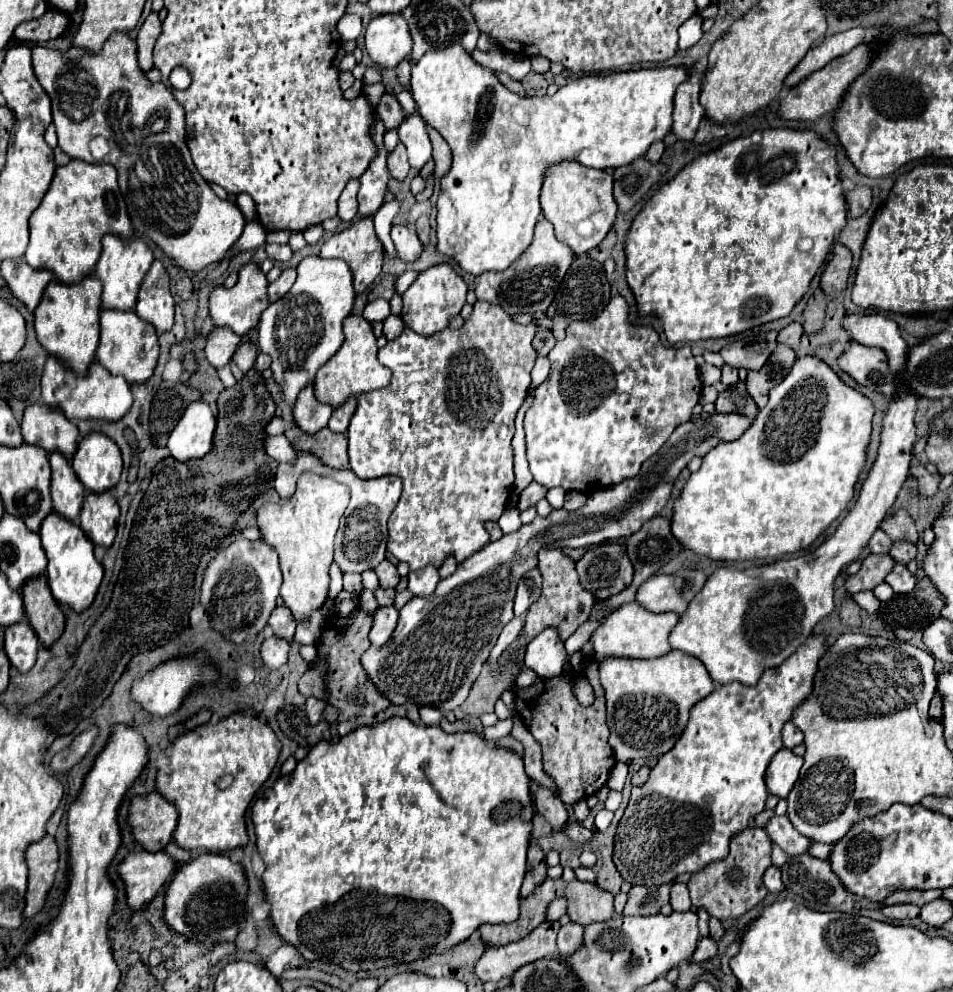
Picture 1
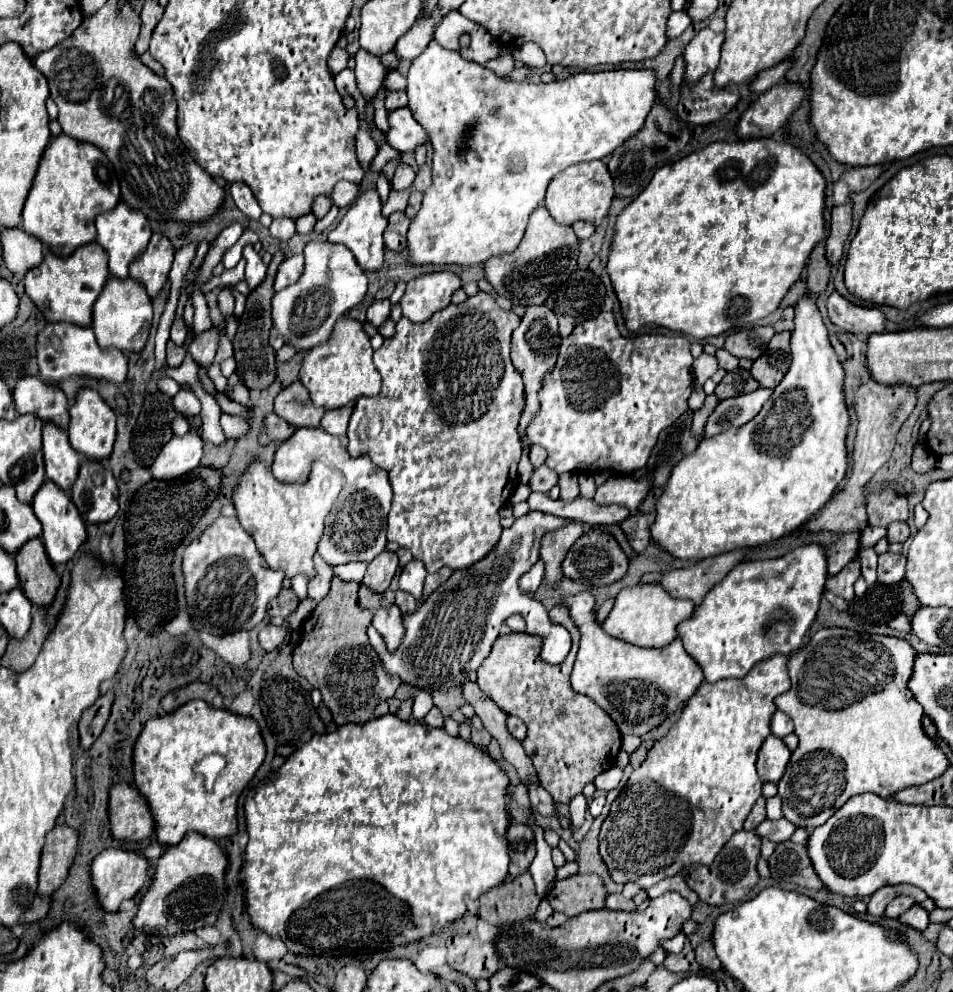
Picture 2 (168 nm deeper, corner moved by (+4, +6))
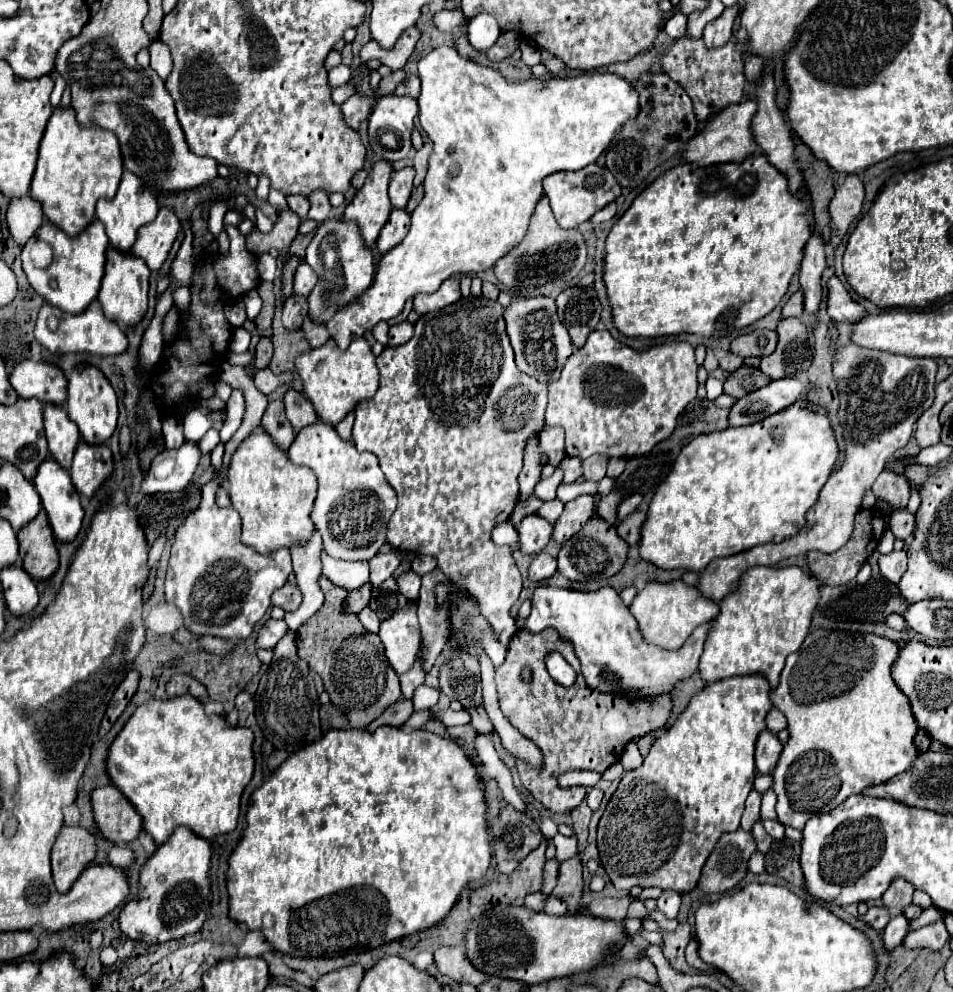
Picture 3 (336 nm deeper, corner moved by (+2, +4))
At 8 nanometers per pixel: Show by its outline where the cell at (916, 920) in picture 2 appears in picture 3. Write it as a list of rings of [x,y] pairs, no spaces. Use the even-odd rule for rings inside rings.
[[[897,914],[889,920],[889,924],[883,928],[881,938],[883,938],[883,946],[887,950],[893,950],[895,946],[899,946],[903,942],[903,938],[907,936],[907,918],[903,914]]]

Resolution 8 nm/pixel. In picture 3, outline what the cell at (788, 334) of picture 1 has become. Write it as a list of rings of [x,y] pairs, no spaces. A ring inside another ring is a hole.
[[[797,290],[783,306],[783,318],[803,318],[803,290]]]

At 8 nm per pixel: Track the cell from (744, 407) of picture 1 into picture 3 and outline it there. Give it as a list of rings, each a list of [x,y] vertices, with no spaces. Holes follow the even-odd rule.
[[[741,366],[733,374],[729,374],[729,378],[725,382],[725,394],[735,396],[735,398],[743,398],[743,396],[747,396],[747,394],[763,388],[769,382],[771,382],[771,378],[765,376],[765,374],[761,374],[759,368]]]

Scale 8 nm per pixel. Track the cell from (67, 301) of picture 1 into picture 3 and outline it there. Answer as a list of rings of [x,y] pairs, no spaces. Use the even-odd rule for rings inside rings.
[[[95,220],[93,226],[89,226],[89,230],[83,230],[81,234],[77,234],[77,238],[69,238],[69,234],[57,230],[57,226],[53,226],[51,222],[45,222],[37,230],[35,238],[41,238],[51,244],[53,262],[45,270],[35,268],[27,254],[29,248],[27,246],[23,248],[23,270],[25,270],[31,286],[53,306],[57,306],[69,314],[83,312],[89,306],[89,302],[93,302],[99,294],[103,268],[105,268],[105,252],[109,248],[109,240],[105,238],[105,226],[101,226],[101,222]]]

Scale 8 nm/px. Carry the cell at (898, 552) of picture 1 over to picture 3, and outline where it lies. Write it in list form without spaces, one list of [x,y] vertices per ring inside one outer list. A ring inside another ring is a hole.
[[[907,508],[897,510],[897,512],[891,516],[889,528],[891,528],[891,532],[895,534],[895,538],[905,540],[905,538],[911,536],[913,530],[915,530],[915,516],[913,516]]]

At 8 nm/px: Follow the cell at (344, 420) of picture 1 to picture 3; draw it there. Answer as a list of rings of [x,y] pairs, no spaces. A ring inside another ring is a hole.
[[[349,412],[349,414],[345,416],[345,420],[341,420],[341,422],[335,426],[335,430],[339,432],[339,436],[341,436],[341,438],[351,440],[351,428],[353,428],[353,420],[355,420],[355,414],[353,414],[353,412]]]

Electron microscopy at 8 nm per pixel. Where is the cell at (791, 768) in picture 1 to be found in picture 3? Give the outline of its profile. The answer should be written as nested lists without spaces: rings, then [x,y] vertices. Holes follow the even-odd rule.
[[[763,730],[757,738],[755,746],[755,768],[761,774],[771,774],[777,766],[779,754],[783,750],[783,744],[777,740],[777,736],[769,730]]]

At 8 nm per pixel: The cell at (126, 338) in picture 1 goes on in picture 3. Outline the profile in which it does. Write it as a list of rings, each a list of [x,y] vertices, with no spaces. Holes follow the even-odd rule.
[[[107,250],[107,262],[105,262],[105,274],[101,280],[101,290],[97,300],[103,306],[103,312],[115,320],[125,322],[127,326],[139,322],[147,312],[147,292],[149,292],[149,268],[141,258],[133,256],[131,252],[121,258],[121,254],[113,254],[113,250]]]

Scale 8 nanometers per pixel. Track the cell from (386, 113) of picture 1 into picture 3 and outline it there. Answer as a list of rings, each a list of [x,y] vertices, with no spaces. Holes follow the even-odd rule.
[[[407,74],[405,80],[395,88],[395,94],[399,96],[411,96],[411,98],[417,98],[417,94],[421,92],[421,82],[415,74]]]

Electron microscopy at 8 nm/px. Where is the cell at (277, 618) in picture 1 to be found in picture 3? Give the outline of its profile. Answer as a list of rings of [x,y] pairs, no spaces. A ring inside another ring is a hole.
[[[285,584],[281,586],[281,590],[275,590],[273,592],[273,598],[271,598],[271,604],[275,606],[281,606],[285,612],[293,612],[299,608],[301,604],[301,592],[297,590],[295,584]]]

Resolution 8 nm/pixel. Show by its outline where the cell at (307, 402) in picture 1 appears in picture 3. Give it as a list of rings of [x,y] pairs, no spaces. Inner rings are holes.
[[[291,390],[285,396],[285,412],[287,412],[287,418],[293,424],[295,432],[317,422],[317,414],[315,414],[313,406],[309,404],[309,400],[301,392],[295,392],[295,390]]]

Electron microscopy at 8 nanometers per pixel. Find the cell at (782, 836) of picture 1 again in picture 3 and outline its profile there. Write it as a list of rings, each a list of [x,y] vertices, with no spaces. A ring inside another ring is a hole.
[[[763,820],[763,826],[765,826],[767,834],[775,840],[781,840],[785,836],[785,826],[779,820]]]

